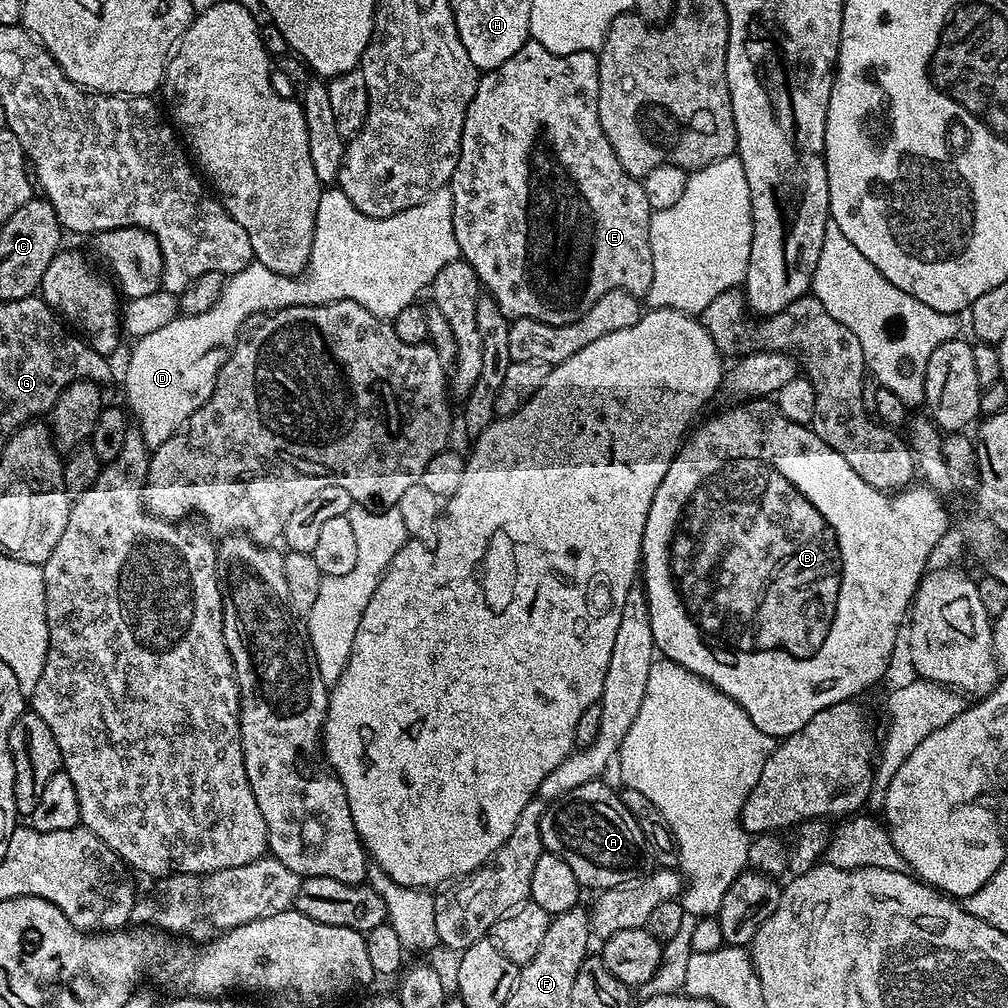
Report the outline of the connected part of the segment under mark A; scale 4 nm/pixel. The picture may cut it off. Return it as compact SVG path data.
M603 779L591 780L586 782L586 786L578 786L578 790L562 794L545 807L540 819L544 851L558 854L558 858L562 858L562 862L566 862L570 870L574 870L574 878L578 878L580 887L584 890L617 888L619 884L640 879L653 867L652 860L648 857L648 839L642 834L634 814L630 814L630 810L626 810L626 806L620 801L619 791L604 783Z

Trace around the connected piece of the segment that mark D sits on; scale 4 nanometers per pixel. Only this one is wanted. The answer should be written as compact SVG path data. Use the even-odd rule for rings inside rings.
M338 186L329 187L320 193L312 253L308 267L300 275L280 276L261 264L248 264L241 272L225 279L220 297L214 306L210 306L210 310L206 310L206 314L177 315L175 320L162 326L162 330L154 330L154 334L146 334L133 343L136 345L128 356L128 369L124 372L127 411L149 449L162 446L162 442L166 442L166 438L170 438L170 434L182 427L186 418L190 418L190 414L194 414L194 410L198 410L210 398L216 388L221 366L226 362L229 352L236 347L242 329L249 323L248 316L271 314L279 308L289 308L291 304L330 304L334 300L353 300L358 302L358 306L366 306L370 314L390 322L399 312L406 310L406 306L417 303L419 296L416 295L431 285L438 270L459 256L458 242L454 238L451 187L439 188L418 206L410 206L381 220L362 214Z

